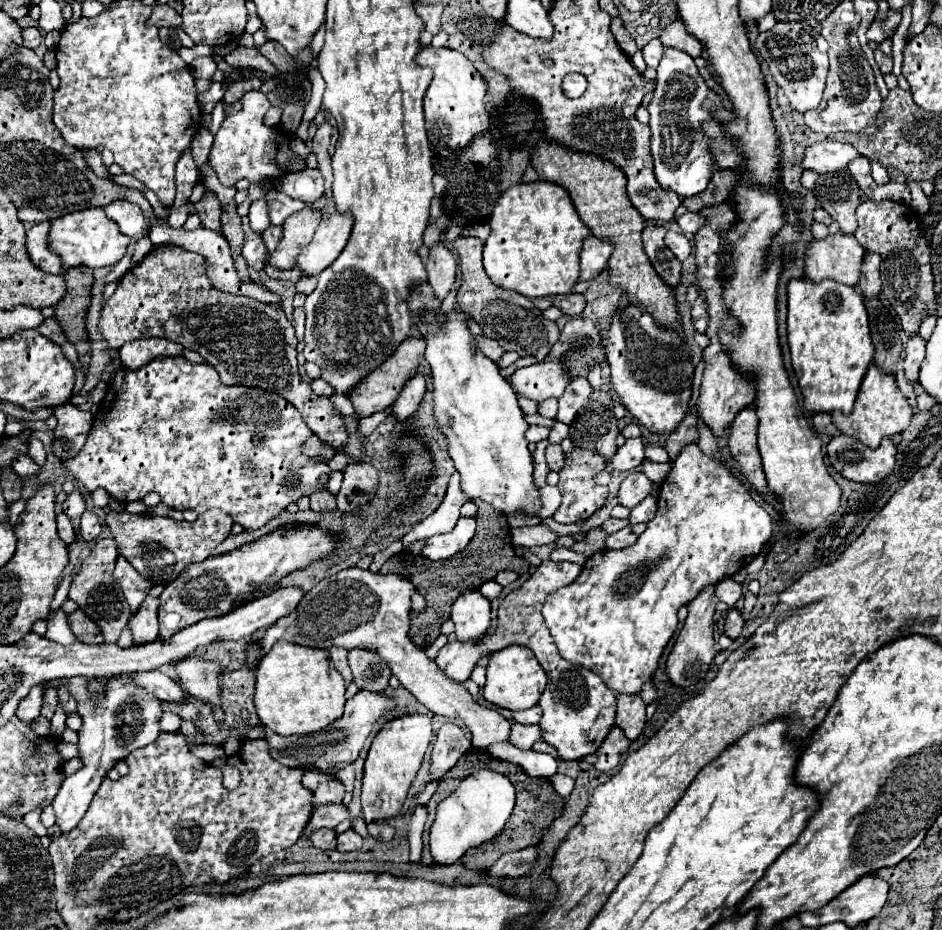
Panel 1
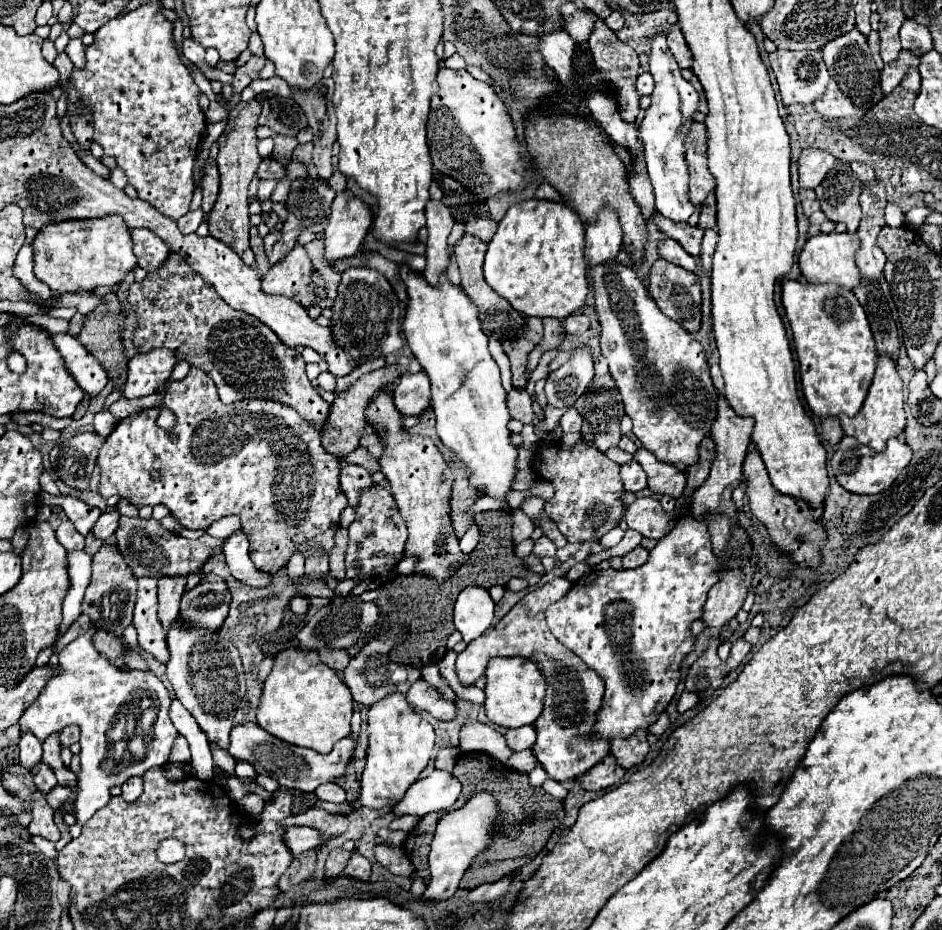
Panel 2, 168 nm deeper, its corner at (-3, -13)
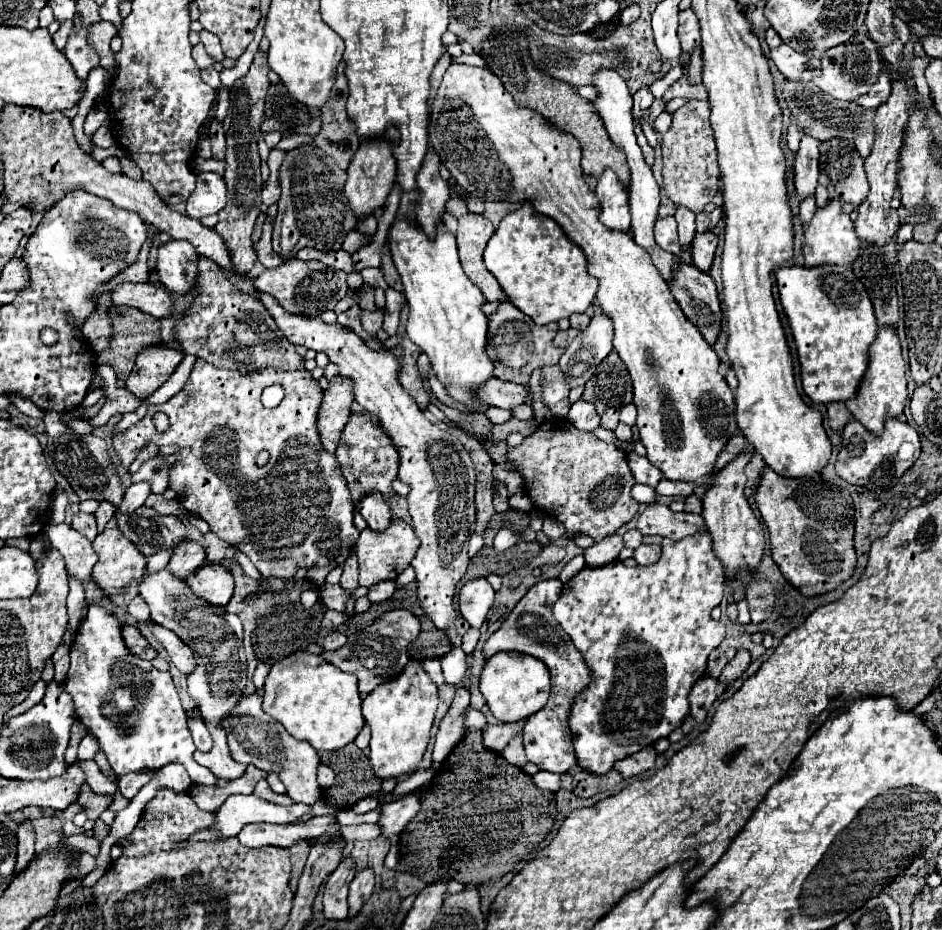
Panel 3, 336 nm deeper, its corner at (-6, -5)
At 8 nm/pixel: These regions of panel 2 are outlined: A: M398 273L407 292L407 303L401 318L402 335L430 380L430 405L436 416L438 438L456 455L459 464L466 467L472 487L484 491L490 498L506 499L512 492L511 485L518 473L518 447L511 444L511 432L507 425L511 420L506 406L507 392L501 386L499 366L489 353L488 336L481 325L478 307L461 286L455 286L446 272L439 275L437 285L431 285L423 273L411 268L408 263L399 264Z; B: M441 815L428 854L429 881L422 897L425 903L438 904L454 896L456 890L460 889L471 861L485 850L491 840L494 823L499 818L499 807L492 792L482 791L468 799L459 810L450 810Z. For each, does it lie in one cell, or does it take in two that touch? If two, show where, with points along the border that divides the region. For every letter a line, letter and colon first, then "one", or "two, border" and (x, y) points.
A: one
B: one

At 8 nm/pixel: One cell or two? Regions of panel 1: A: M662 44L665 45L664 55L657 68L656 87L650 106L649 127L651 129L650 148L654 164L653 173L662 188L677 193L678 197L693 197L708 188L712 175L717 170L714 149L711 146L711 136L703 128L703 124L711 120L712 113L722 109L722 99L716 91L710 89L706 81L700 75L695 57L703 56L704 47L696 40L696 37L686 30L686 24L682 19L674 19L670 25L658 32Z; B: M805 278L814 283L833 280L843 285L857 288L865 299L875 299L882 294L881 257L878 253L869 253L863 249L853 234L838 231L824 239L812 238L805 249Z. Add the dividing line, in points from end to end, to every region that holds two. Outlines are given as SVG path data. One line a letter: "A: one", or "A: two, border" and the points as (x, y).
A: two, border (665, 46), (677, 48), (693, 58)
B: two, border (867, 252), (863, 256), (860, 276), (856, 284), (857, 287)

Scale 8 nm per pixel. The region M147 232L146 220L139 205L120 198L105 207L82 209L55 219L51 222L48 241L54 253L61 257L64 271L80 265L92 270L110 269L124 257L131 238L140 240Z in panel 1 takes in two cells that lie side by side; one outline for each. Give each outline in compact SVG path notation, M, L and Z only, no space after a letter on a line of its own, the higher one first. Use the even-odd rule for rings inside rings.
M117 199L101 207L105 215L116 222L120 231L130 238L140 240L147 235L146 220L139 205L131 203L130 200Z
M91 207L68 213L52 221L48 241L54 253L61 257L64 271L80 265L91 267L93 270L110 269L116 265L124 257L131 238L120 231L117 223L109 219L101 207Z

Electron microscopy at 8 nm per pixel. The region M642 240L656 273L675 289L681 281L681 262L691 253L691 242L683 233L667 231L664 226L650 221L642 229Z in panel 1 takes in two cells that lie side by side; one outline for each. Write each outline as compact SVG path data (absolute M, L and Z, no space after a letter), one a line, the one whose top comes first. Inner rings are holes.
M647 221L642 229L642 240L646 256L652 263L656 273L660 275L665 284L676 288L681 281L681 262L665 245L666 228Z
M668 230L664 241L678 261L686 261L691 253L691 242L686 238L686 235Z

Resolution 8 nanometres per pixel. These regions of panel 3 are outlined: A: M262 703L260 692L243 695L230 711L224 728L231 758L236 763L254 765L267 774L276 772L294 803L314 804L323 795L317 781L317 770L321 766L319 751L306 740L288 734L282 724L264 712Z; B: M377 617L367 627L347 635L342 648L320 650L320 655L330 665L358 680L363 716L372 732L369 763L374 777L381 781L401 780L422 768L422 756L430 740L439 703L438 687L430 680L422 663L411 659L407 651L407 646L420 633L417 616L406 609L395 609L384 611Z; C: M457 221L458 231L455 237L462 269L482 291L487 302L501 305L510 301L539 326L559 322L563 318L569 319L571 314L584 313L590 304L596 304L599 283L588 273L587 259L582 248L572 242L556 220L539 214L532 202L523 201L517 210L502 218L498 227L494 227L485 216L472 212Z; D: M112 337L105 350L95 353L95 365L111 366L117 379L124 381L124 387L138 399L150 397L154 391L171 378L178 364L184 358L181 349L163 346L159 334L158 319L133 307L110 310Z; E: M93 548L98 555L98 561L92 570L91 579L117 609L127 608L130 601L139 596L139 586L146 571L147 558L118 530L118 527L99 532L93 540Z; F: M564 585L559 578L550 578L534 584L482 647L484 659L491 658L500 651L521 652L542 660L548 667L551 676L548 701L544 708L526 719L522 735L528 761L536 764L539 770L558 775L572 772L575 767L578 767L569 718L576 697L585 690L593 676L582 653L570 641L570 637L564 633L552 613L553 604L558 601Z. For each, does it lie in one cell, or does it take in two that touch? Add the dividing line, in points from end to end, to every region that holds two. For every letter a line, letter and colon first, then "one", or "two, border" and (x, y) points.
A: one
B: two, border (411, 659), (395, 678), (378, 685), (363, 697)
C: two, border (495, 227), (483, 249), (482, 259), (508, 300)
D: two, border (161, 344), (157, 343), (146, 346), (136, 356), (133, 367), (125, 379)
E: one
F: one

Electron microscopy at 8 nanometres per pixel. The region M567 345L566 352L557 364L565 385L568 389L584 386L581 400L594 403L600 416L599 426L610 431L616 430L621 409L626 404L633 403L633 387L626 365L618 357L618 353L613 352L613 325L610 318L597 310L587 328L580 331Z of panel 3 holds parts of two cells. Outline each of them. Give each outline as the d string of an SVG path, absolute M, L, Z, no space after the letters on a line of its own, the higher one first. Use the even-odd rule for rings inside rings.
M600 310L585 330L570 341L557 366L568 389L585 386L595 368L613 351L613 325Z
M610 352L595 368L584 386L581 400L594 403L600 416L600 427L614 431L619 426L621 409L633 403L633 387L626 365L617 352Z

